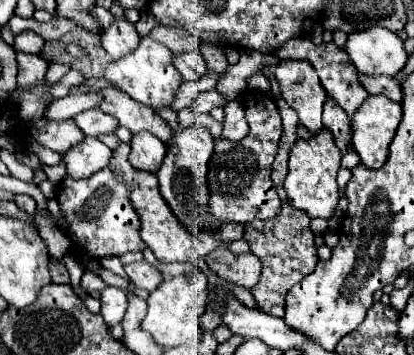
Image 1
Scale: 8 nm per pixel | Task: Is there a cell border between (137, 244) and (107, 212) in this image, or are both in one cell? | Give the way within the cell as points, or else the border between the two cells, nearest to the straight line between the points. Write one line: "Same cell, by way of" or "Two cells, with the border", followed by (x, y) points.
Same cell, by way of (115, 225)

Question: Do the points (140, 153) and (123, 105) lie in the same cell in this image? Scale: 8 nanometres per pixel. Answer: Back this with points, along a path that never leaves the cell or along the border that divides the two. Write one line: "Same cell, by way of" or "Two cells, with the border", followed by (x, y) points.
Two cells, with the border (133, 134), (138, 134), (147, 131), (148, 133), (152, 133), (152, 135), (158, 137), (160, 141), (163, 141), (165, 144), (167, 144)

